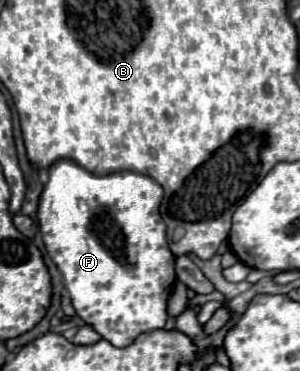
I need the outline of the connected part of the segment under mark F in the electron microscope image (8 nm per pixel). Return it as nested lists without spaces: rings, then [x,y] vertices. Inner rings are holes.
[[[59,160],[49,168],[49,184],[41,194],[39,230],[51,260],[63,274],[73,308],[85,324],[117,348],[129,346],[139,334],[163,328],[167,322],[167,298],[175,284],[175,256],[169,250],[165,222],[159,214],[161,200],[163,188],[145,174],[113,172],[97,176],[71,160]]]

